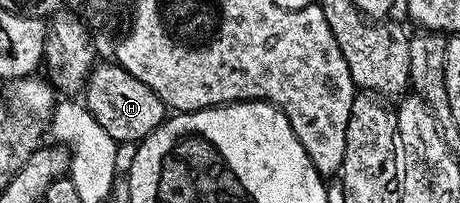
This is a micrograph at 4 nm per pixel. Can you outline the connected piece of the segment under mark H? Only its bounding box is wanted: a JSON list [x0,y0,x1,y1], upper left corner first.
[86,61,166,144]

